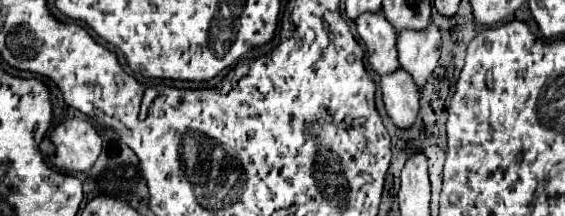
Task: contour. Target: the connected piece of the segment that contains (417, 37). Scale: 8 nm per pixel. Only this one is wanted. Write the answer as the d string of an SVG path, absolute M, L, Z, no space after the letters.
M430 23L426 29L402 29L396 39L400 67L406 69L418 87L424 87L440 57L440 27Z

